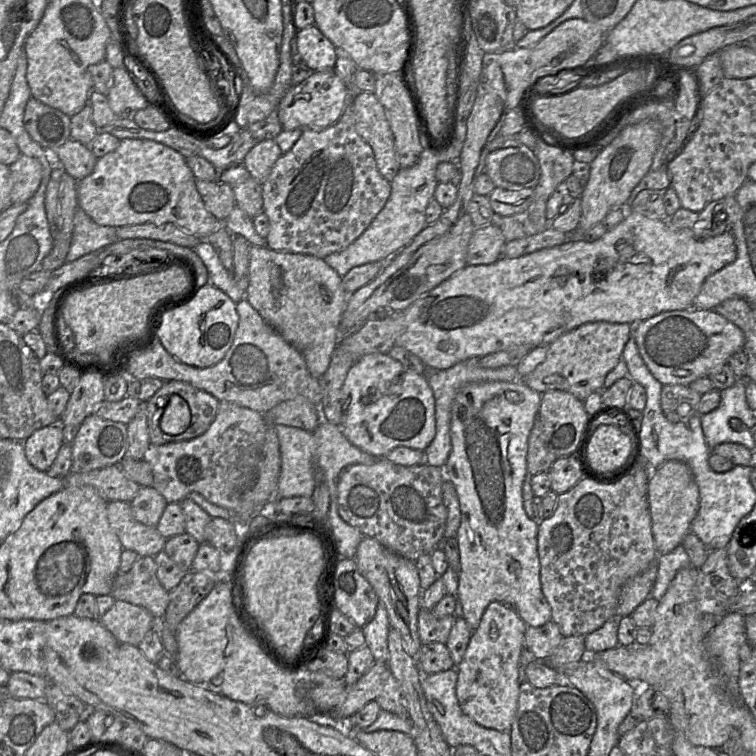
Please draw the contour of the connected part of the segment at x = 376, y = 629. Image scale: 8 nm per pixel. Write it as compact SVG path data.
M379 602L374 618L362 628L365 644L371 650L375 661L388 663L388 633L390 622L383 603Z

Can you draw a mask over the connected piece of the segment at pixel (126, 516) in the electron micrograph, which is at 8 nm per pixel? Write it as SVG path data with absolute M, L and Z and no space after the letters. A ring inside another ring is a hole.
M108 501L107 518L123 549L133 550L139 556L152 557L164 549L167 539L156 527L137 521L132 515L130 502Z

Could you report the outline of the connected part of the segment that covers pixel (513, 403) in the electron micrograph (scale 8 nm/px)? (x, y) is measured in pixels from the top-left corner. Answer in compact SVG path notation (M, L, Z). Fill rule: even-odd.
M518 379L511 382L488 381L466 384L458 390L452 403L450 419L451 451L443 468L446 480L449 480L455 487L461 511L461 522L456 534L460 555L460 570L458 589L455 597L460 600L463 618L472 631L477 629L485 609L494 601L503 603L515 609L519 617L528 626L541 627L551 620L551 607L543 595L540 582L540 562L537 550L537 532L538 522L540 520L530 519L526 515L522 499L522 485L528 472L526 462L528 437L535 423L541 398L541 393L531 389Z

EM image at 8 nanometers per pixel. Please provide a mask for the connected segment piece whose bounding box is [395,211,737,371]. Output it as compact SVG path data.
M632 211L622 222L593 242L569 237L564 244L541 249L518 258L500 257L496 262L488 265L466 265L403 311L405 328L397 338L395 345L405 348L418 357L429 371L438 371L446 370L468 359L484 357L519 345L548 346L561 335L586 323L604 321L636 325L663 312L694 309L694 299L706 278L732 263L736 256L736 244L731 231L725 231L720 236L699 239L689 229L675 228L668 221L650 219Z

